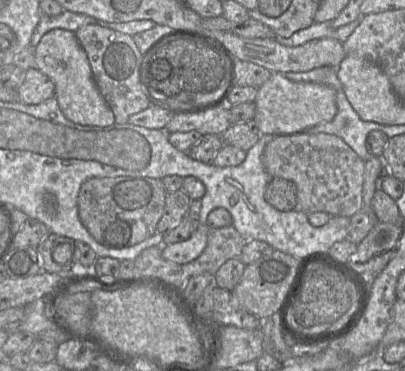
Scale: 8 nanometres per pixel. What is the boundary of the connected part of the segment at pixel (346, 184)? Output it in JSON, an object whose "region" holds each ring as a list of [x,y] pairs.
{"region":[[[300,132],[277,135],[265,147],[262,162],[270,178],[281,177],[297,186],[297,208],[306,214],[326,212],[351,217],[363,208],[365,162],[340,137]]]}

